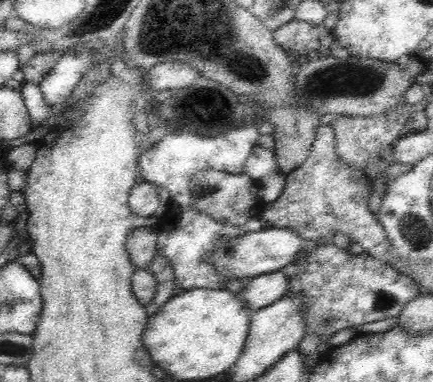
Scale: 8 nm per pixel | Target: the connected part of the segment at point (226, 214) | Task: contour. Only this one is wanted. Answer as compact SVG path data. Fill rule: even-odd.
M208 169L195 174L191 180L191 208L232 228L252 219L257 220L264 204L259 198L259 185L244 173L239 175Z

